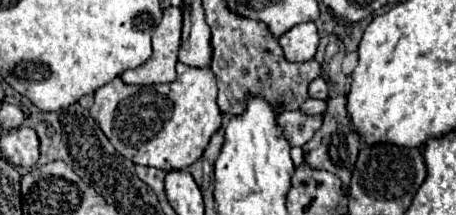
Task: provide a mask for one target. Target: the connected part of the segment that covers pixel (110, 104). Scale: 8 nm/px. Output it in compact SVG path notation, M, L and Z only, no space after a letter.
M184 63L176 65L176 73L178 73L176 81L168 83L166 93L162 93L160 85L158 87L126 85L120 77L116 77L112 83L100 87L94 93L94 105L90 107L94 121L98 123L102 133L110 139L114 149L138 165L148 165L164 171L184 171L194 161L198 161L210 137L222 127L222 111L216 105L218 89L216 89L214 73L206 67L190 67Z

